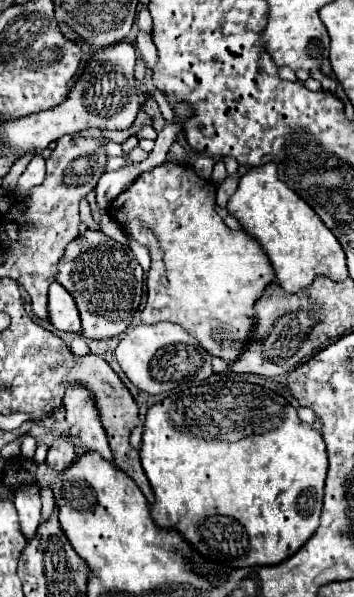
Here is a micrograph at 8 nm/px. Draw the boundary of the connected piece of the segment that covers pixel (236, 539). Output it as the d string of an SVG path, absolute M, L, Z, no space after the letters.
M220 380L220 382L204 382L200 386L190 386L184 392L172 394L164 398L162 402L154 404L144 422L144 436L140 446L140 460L142 468L150 480L150 486L154 490L154 504L150 506L150 514L154 522L160 528L174 528L178 530L202 556L228 564L232 568L240 566L268 566L268 564L280 564L282 560L290 558L318 528L320 522L320 510L322 510L322 496L324 496L324 480L328 470L328 458L326 458L326 446L320 436L320 432L312 424L304 424L296 408L280 394L250 382L232 382L232 380Z

